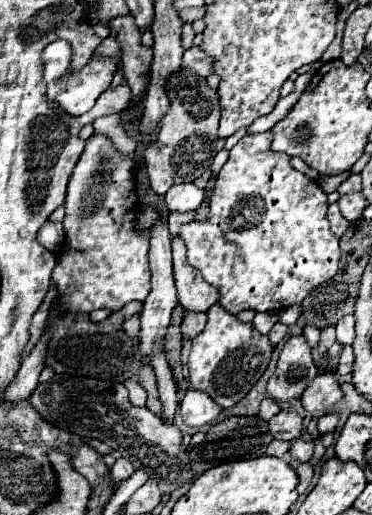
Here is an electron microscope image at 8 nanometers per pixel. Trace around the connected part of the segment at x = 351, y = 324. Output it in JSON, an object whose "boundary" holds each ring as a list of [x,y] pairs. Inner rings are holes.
{"boundary":[[[347,314],[337,322],[337,342],[351,344],[353,338],[355,338],[355,318],[353,314]]]}

